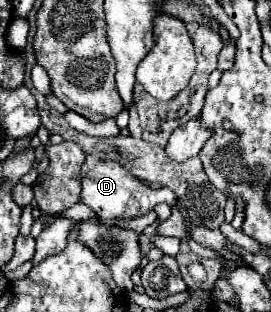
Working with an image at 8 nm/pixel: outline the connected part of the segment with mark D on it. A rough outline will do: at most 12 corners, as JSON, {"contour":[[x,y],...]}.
{"contour":[[87,154],[81,202],[99,222],[133,220],[169,188],[153,190],[117,160]]}

